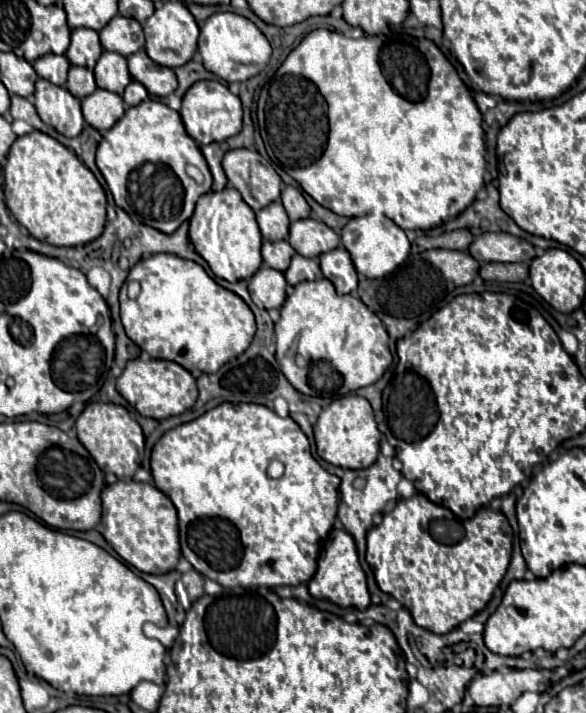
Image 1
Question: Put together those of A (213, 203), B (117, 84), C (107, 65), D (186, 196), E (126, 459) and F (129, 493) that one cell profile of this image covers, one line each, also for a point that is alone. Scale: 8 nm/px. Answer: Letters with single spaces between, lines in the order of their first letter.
A
B C
D
E
F

